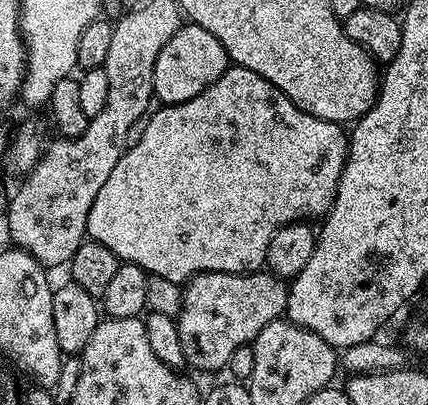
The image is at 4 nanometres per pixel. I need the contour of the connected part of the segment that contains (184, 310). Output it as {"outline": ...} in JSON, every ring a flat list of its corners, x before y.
{"outline":[[269,271,197,273,185,282,182,306,176,318,186,365,194,369,225,370,232,351,253,343,268,323,285,314,289,294,287,282]]}

